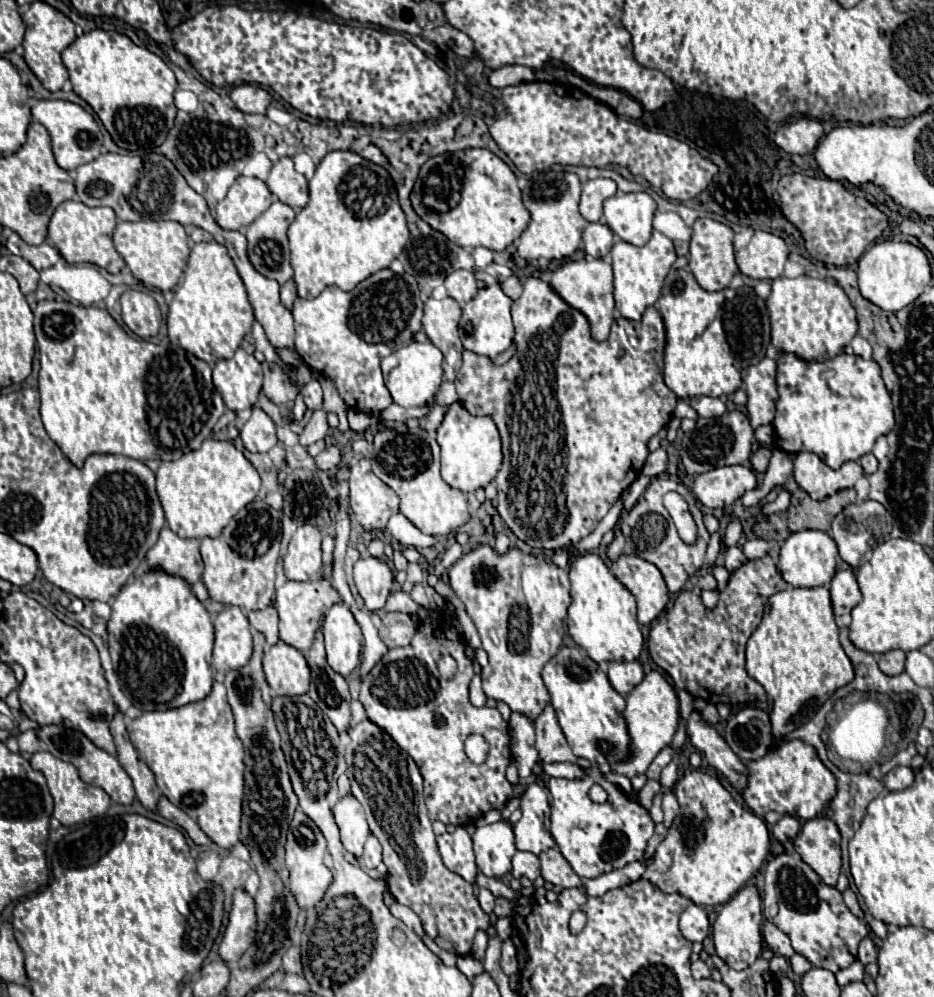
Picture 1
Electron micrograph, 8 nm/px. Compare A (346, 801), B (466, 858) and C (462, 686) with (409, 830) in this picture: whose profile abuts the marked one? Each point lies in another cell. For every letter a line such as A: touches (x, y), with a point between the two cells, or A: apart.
A: touches (363, 810)
B: touches (446, 866)
C: touches (410, 757)

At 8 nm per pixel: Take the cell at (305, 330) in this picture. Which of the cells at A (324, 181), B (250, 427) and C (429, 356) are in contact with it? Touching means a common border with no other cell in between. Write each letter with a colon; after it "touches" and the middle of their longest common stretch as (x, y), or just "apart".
A: touches (340, 287)
B: apart
C: touches (382, 372)

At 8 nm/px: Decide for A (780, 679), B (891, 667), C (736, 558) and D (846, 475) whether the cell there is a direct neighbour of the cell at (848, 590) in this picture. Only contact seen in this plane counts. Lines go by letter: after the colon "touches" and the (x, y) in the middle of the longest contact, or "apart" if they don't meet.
A: touches (831, 603)
B: apart
C: apart
D: apart

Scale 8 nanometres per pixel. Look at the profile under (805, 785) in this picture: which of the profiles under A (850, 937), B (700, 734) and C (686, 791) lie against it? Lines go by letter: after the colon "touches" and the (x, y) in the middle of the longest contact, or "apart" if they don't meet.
A: apart
B: touches (747, 776)
C: touches (751, 810)

